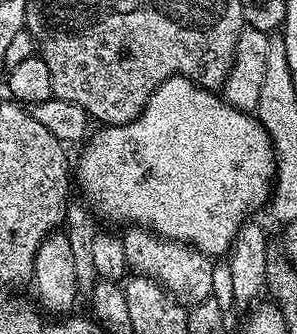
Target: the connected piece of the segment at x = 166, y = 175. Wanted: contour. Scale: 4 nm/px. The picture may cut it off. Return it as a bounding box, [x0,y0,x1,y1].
[77,75,275,257]

